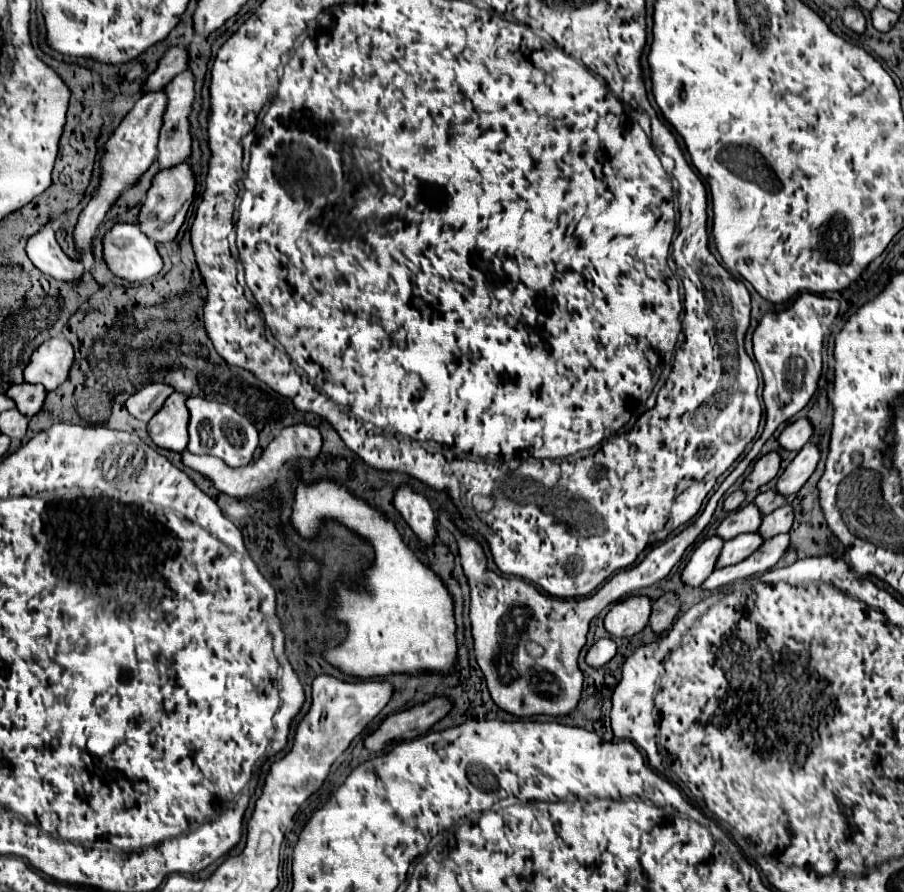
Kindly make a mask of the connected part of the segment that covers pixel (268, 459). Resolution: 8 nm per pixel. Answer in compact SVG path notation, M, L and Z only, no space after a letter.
M293 424L293 426L287 426L285 430L281 430L279 436L275 436L269 442L269 446L261 452L261 456L257 460L253 460L253 464L249 464L249 466L229 468L229 466L225 466L225 462L221 462L215 456L195 456L191 452L183 452L183 464L197 470L197 472L201 472L209 480L213 480L215 488L221 490L223 494L229 494L233 498L245 498L245 496L255 496L263 488L271 486L275 482L275 476L279 474L279 468L285 462L297 460L297 458L315 458L319 454L319 450L321 450L319 430L309 426L309 424Z

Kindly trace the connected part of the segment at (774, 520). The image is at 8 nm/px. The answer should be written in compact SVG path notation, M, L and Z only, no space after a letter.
M785 504L785 506L773 510L773 514L763 516L759 534L761 534L763 538L773 538L773 536L777 536L777 534L789 532L789 530L791 530L791 524L793 524L793 506Z

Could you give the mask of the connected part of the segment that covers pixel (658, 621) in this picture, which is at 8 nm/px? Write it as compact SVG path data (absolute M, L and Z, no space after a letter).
M665 592L659 600L653 602L653 612L651 612L651 620L649 620L651 628L653 628L655 632L667 630L667 628L673 624L675 616L677 616L677 612L679 612L679 606L681 606L681 602L679 602L677 594Z

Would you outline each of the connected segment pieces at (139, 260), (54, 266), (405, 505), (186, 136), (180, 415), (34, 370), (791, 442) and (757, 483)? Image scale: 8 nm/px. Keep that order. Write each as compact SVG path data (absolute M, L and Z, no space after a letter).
M117 224L113 226L103 238L103 256L111 272L127 282L143 282L151 276L157 276L163 270L163 258L151 238L141 234L139 226L135 224Z
M47 224L41 232L29 238L27 256L43 274L53 276L55 280L69 282L69 284L83 282L83 262L69 258L63 252L51 224Z
M401 486L401 490L397 490L395 498L395 508L401 512L401 516L405 518L405 522L413 528L413 532L425 542L431 544L435 538L435 512L429 506L427 498L413 492L411 486Z
M191 70L177 74L167 86L167 110L163 116L163 128L159 136L159 164L161 168L175 166L191 152L191 126L189 114L195 102L195 76Z
M173 392L165 406L155 414L147 426L151 440L161 446L175 452L183 452L187 448L187 422L189 422L189 408L185 406L185 394Z
M67 338L45 340L29 360L25 368L25 382L43 384L49 392L69 378L69 370L75 362L73 344Z
M807 416L791 422L779 436L779 444L787 450L795 450L799 452L803 448L803 444L807 444L813 436L813 424Z
M775 450L769 452L769 454L765 454L765 456L761 456L761 458L755 462L751 474L745 478L743 490L745 490L745 492L751 492L751 490L761 488L761 486L767 484L769 480L773 480L773 478L777 476L777 472L779 472L779 464L781 464L781 456L779 456L779 452L775 452Z

